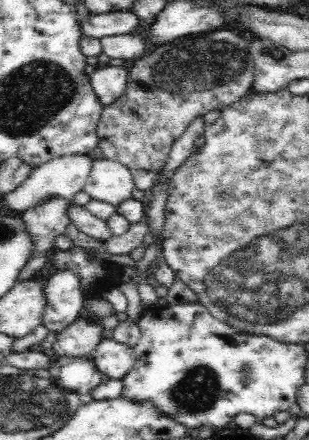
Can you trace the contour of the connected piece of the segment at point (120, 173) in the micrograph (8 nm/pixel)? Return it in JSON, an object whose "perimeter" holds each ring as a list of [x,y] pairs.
{"perimeter":[[[100,158],[92,161],[83,191],[90,199],[101,200],[116,208],[132,198],[134,188],[132,170],[118,161]]]}

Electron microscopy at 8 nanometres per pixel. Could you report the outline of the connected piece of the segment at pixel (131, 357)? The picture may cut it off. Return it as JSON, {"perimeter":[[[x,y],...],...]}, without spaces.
{"perimeter":[[[113,338],[102,340],[95,350],[92,361],[97,371],[112,380],[123,380],[135,365],[136,357],[132,348],[114,341]]]}

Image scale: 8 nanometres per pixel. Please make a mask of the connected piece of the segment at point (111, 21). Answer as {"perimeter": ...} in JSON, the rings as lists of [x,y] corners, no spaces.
{"perimeter":[[[131,11],[107,12],[104,14],[90,13],[88,18],[79,18],[83,35],[90,38],[104,38],[130,34],[141,24],[141,20]]]}

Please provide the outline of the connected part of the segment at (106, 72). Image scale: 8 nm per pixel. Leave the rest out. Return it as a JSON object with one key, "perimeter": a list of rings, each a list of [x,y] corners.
{"perimeter":[[[99,66],[89,74],[92,90],[103,106],[112,104],[124,94],[127,79],[126,68],[121,66]]]}

